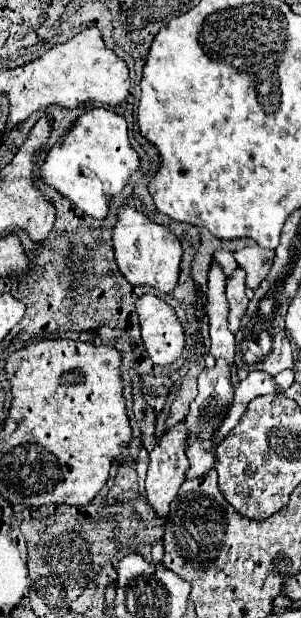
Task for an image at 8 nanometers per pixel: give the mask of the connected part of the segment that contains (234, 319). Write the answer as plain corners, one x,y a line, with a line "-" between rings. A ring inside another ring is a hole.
241,268
227,282
227,300
229,300
229,330
235,334
239,330
241,318
247,310
247,296
245,296
245,272

